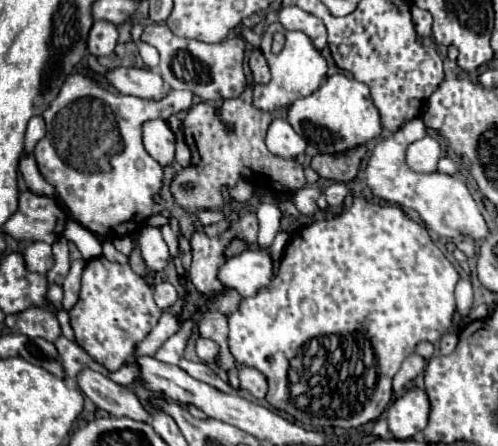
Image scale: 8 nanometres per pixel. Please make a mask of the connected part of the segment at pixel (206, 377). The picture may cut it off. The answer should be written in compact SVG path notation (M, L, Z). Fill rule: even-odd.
M180 359L178 365L180 365L188 375L192 375L194 379L200 379L200 381L204 381L204 383L208 383L208 385L224 391L224 393L234 391L232 385L226 383L226 381L222 381L206 363L194 363L194 361L188 361L188 359Z

